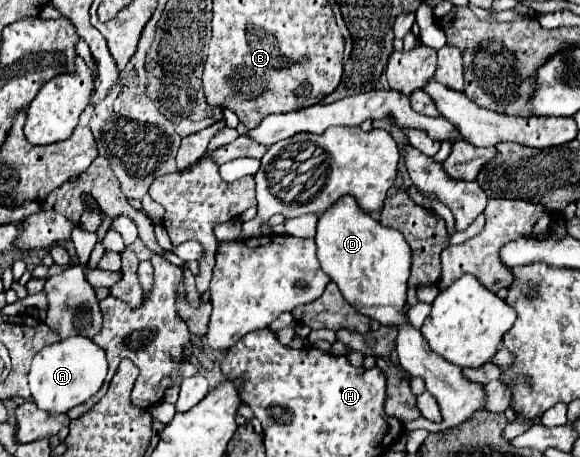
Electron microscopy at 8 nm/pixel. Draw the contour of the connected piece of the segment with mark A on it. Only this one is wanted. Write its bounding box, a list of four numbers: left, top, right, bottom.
[28,334,108,412]

